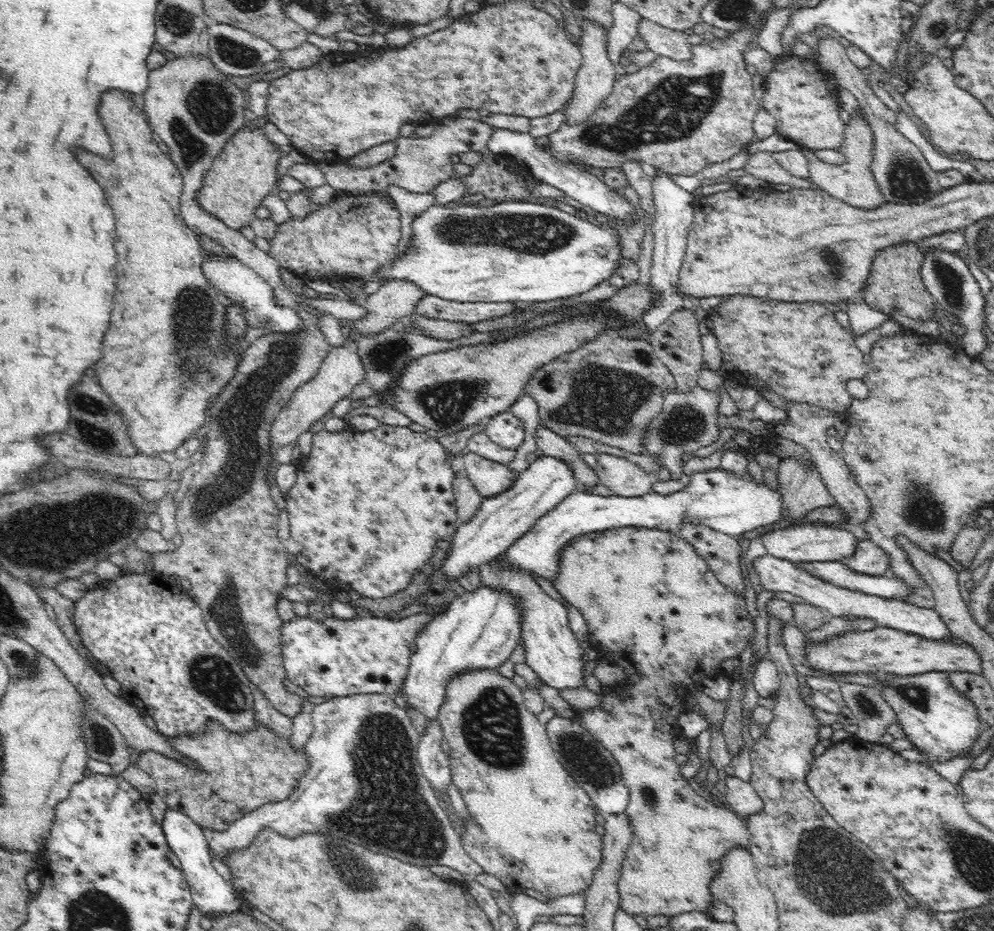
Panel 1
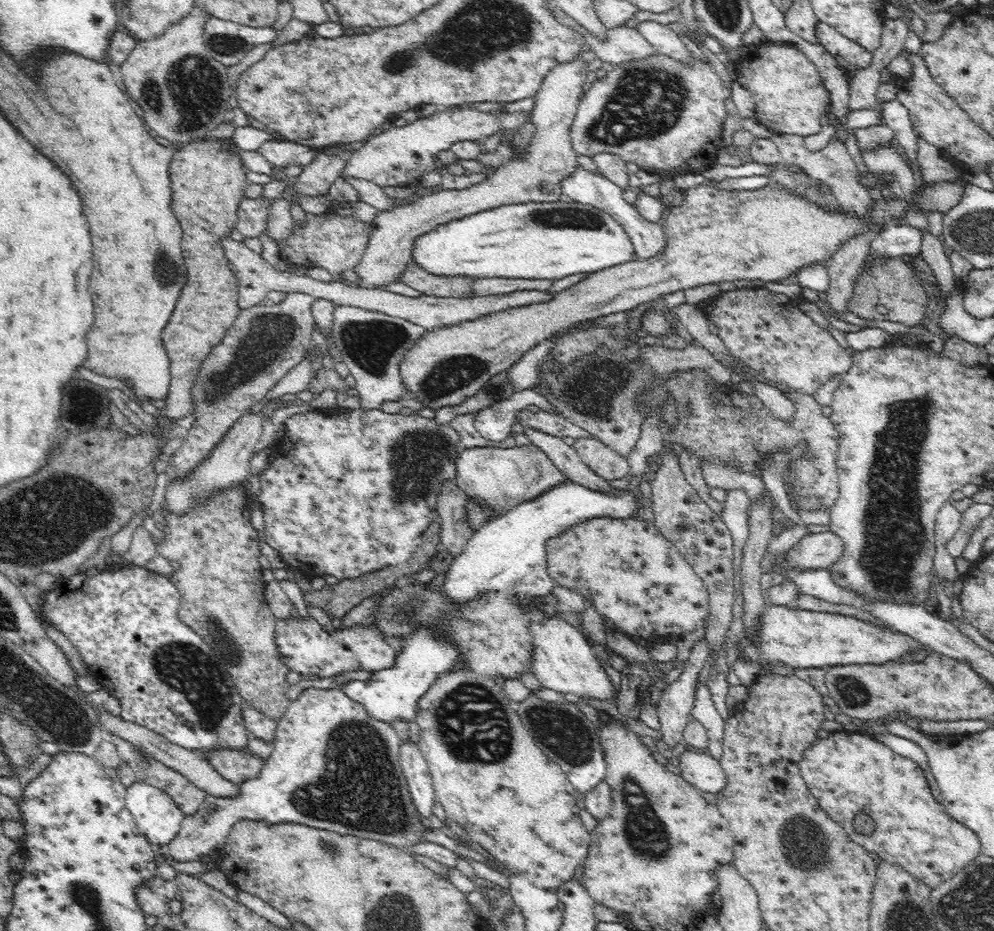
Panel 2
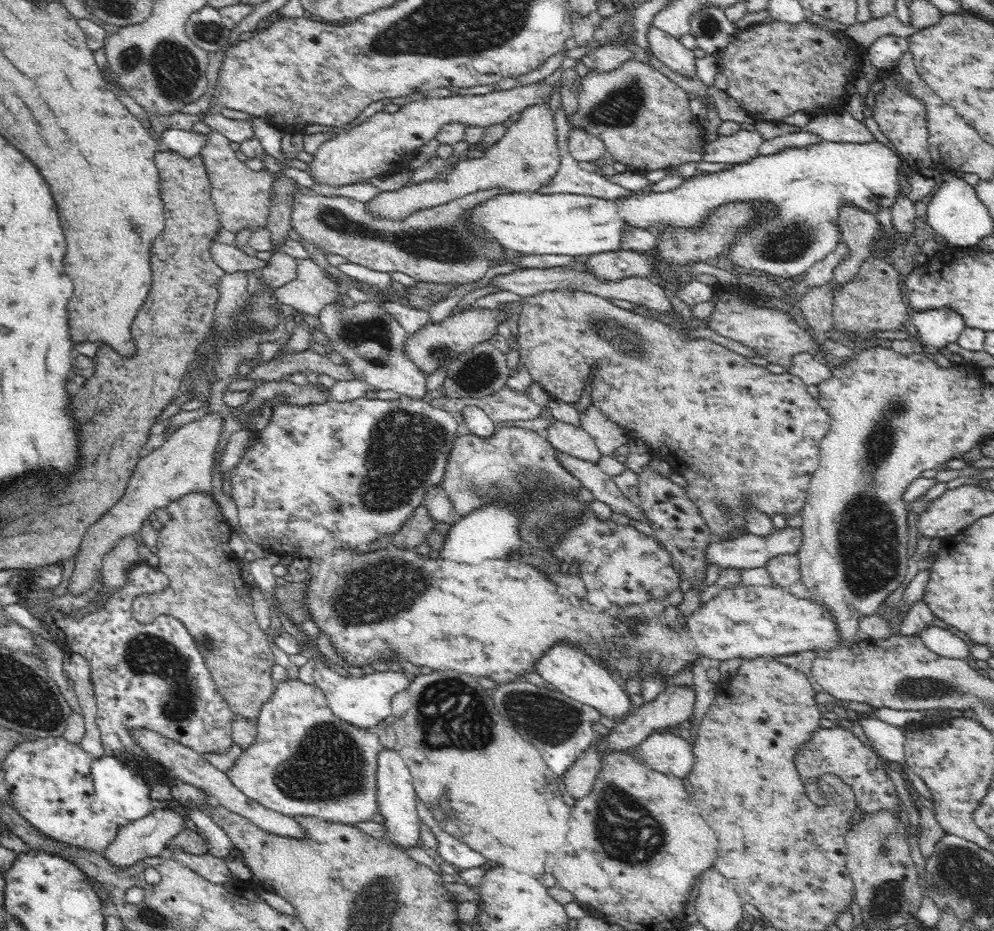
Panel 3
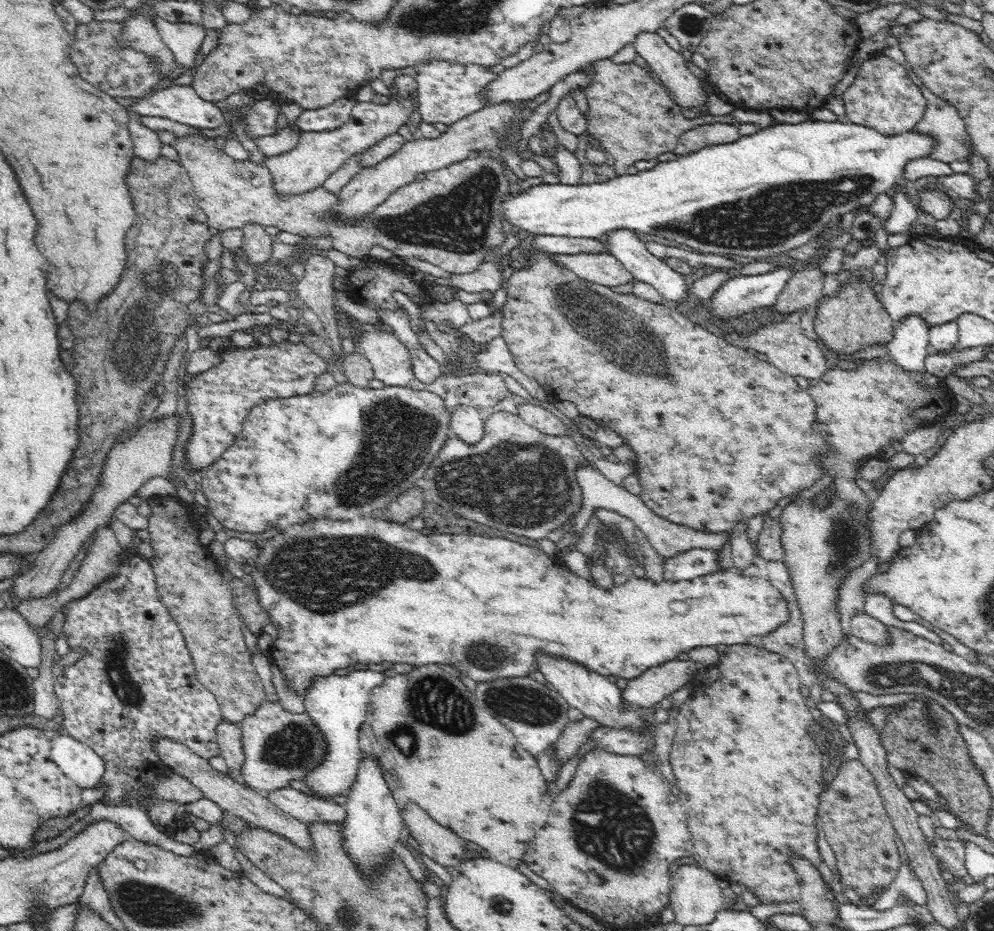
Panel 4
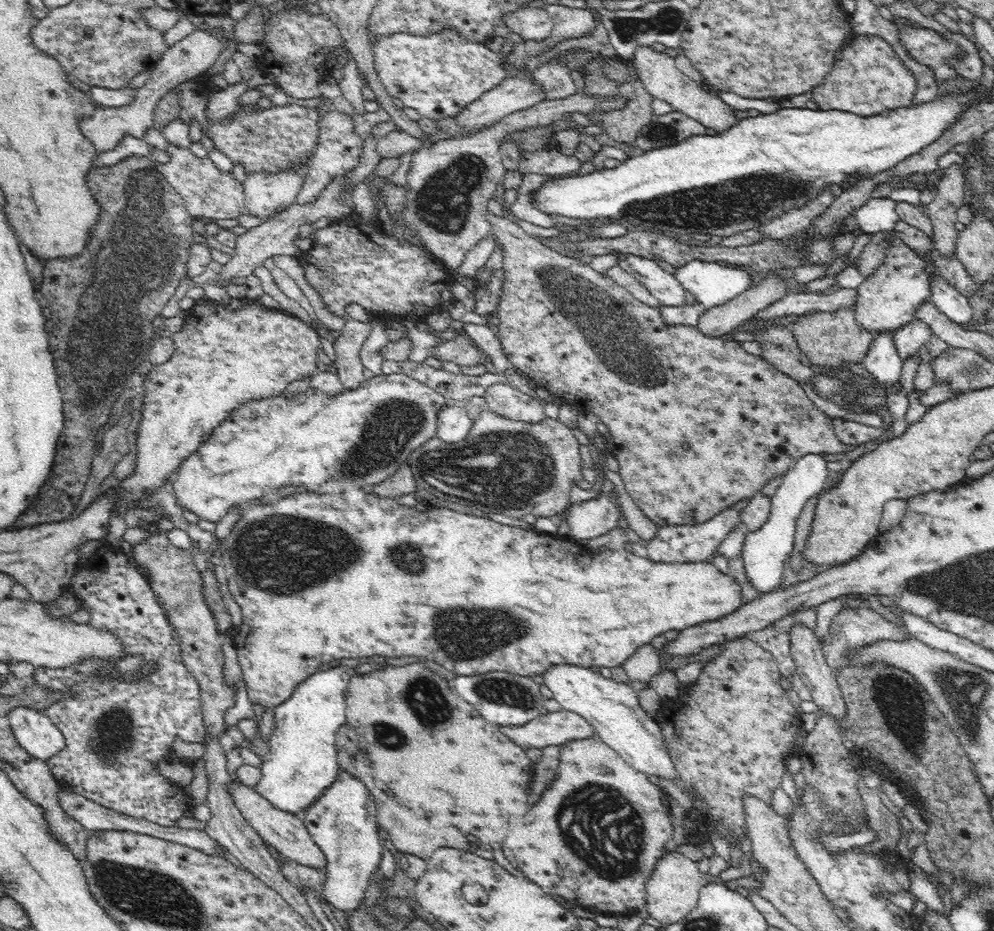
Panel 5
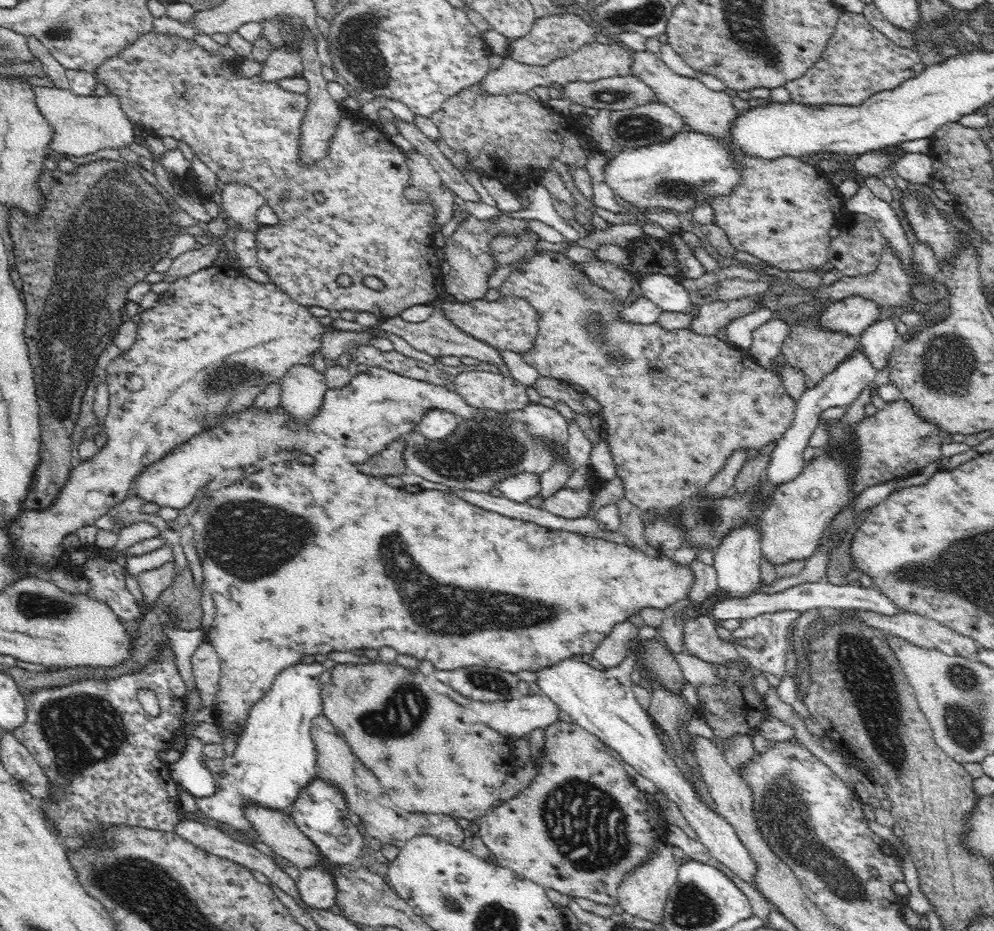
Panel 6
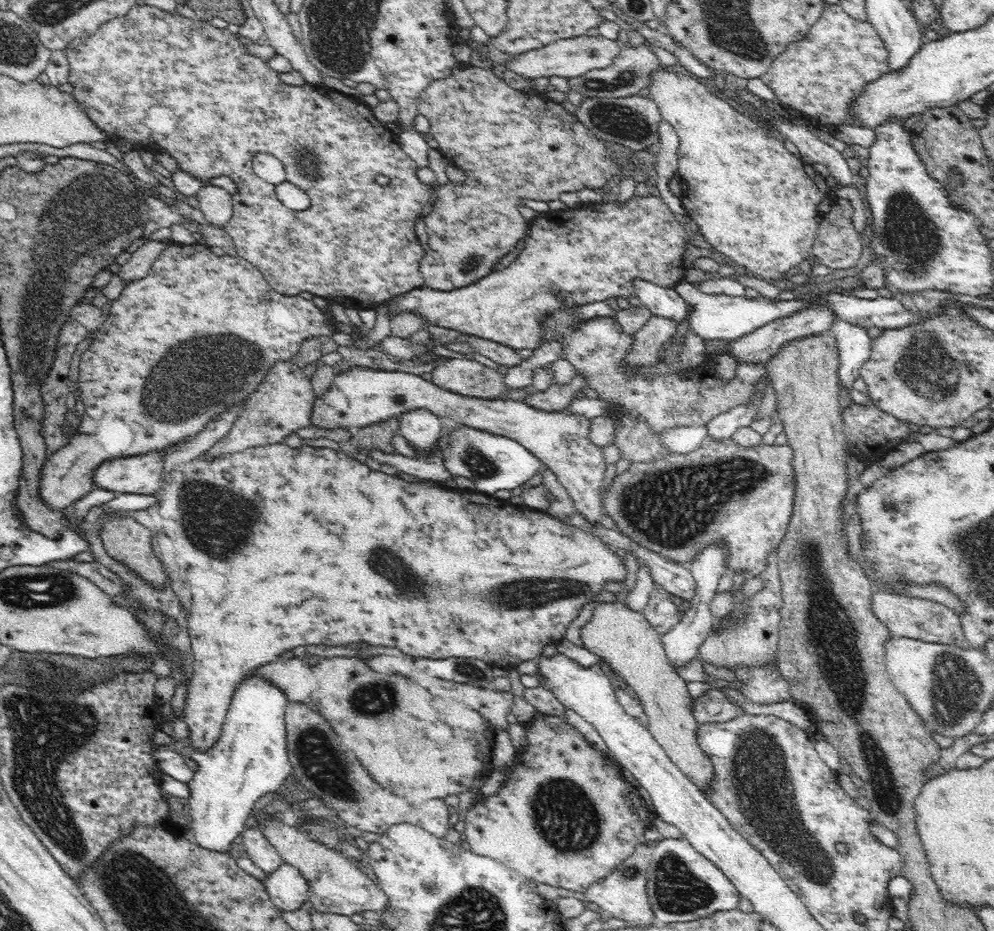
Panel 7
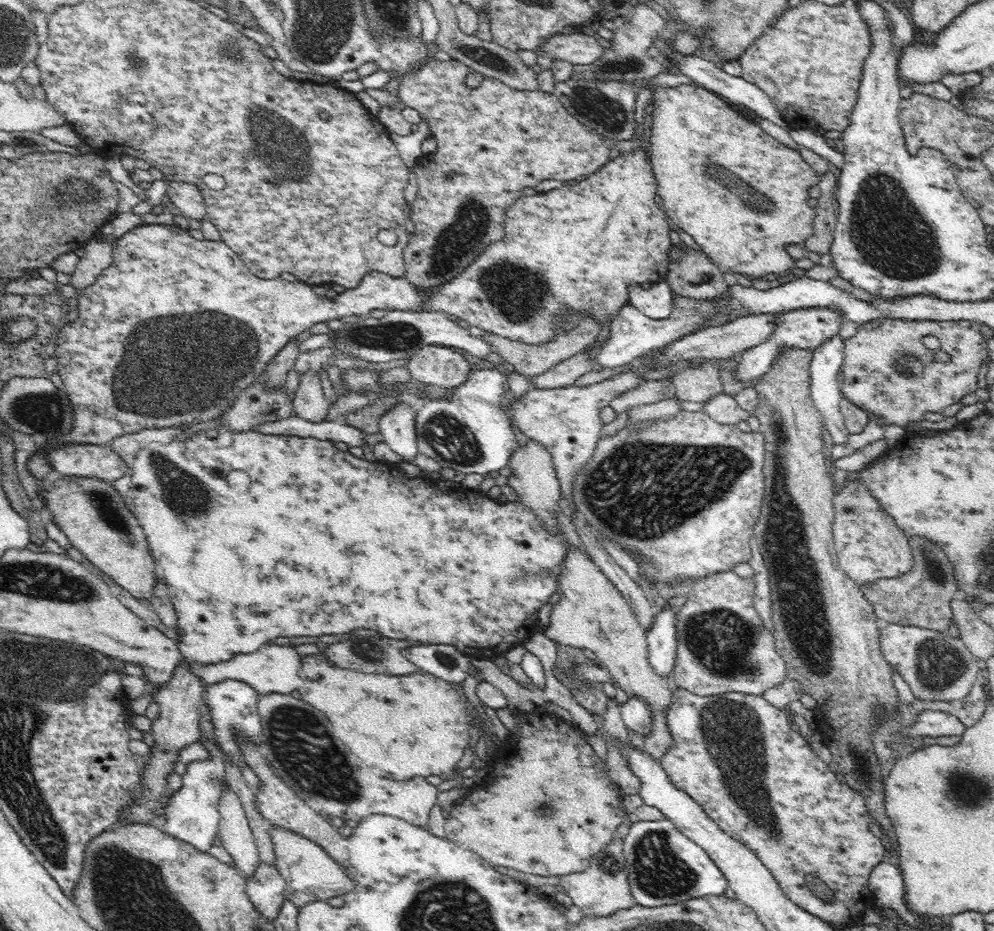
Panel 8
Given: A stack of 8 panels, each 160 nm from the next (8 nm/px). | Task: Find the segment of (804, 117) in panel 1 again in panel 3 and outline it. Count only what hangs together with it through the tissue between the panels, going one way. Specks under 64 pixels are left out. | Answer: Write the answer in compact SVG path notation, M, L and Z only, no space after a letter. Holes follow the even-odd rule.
M786 21L774 24L758 24L750 30L740 32L720 48L720 70L728 76L728 94L748 112L755 122L784 122L786 117L802 110L810 112L813 108L820 108L817 103L819 94L826 94L822 90L832 88L832 94L838 94L838 100L844 98L844 92L850 91L847 81L850 74L858 72L863 58L863 49L850 38L838 38L826 30L818 30L812 24L794 24L790 26Z

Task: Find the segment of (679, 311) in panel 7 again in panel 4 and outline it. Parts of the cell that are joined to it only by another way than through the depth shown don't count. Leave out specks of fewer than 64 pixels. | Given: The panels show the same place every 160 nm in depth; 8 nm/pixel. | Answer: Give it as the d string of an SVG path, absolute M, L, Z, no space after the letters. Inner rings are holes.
M618 229L608 233L607 251L615 256L626 270L629 270L638 281L646 282L653 286L663 297L668 300L685 300L688 297L688 290L690 289L689 280L686 280L684 270L675 271L668 266L664 260L656 257L646 247L644 241L636 231L630 229Z

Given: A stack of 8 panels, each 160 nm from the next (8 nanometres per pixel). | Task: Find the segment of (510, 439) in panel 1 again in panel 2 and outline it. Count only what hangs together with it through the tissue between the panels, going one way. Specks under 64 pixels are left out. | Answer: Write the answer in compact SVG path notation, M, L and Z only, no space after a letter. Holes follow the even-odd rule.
M534 388L514 393L510 399L492 404L475 415L474 425L480 435L494 442L502 442L511 438L513 426L518 422L518 414L530 405L542 411L552 413L554 407L550 402L538 395Z

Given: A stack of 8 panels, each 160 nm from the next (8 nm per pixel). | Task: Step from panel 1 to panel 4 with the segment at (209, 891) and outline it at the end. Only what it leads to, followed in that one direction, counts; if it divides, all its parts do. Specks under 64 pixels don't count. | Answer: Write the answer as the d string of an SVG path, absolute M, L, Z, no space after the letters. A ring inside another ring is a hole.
M49 733L53 737L52 759L75 785L91 791L106 787L108 762L87 744L70 735Z

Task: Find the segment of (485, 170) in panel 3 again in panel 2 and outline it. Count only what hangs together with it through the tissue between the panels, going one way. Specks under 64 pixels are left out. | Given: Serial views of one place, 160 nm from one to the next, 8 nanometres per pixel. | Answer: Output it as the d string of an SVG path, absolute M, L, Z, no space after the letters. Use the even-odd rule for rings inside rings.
M576 58L558 65L544 77L544 82L540 85L542 90L536 95L534 110L530 113L531 120L536 126L536 134L530 145L525 148L527 159L510 160L505 166L490 172L488 181L469 189L444 189L417 197L413 203L393 211L378 211L372 224L374 230L369 245L355 268L359 278L358 288L385 290L386 285L390 283L404 283L400 272L408 268L408 262L413 258L415 240L424 233L432 232L438 225L510 203L559 201L563 193L562 180L580 166L569 128L577 113L577 106L586 93L584 88L588 84L587 78L591 72L589 63Z

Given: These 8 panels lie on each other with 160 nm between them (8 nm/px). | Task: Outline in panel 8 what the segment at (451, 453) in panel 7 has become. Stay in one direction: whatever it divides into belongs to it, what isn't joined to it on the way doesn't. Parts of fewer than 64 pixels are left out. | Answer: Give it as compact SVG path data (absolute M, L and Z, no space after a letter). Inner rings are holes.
M478 368L474 371L469 379L459 387L455 389L446 390L445 397L439 401L427 401L426 405L420 410L416 411L417 414L417 430L418 430L418 451L429 458L432 458L440 463L443 462L445 467L452 467L452 469L462 472L462 474L480 474L484 476L497 476L501 474L500 471L511 467L509 462L511 458L517 454L519 449L518 441L516 441L516 435L511 430L511 422L506 416L501 415L501 400L506 391L504 386L507 384L508 374L498 371L498 369L483 369ZM438 422L441 422L441 428L445 434L453 438L460 444L460 448L457 451L455 460L450 461L446 459L437 449L436 445L431 442L432 427Z

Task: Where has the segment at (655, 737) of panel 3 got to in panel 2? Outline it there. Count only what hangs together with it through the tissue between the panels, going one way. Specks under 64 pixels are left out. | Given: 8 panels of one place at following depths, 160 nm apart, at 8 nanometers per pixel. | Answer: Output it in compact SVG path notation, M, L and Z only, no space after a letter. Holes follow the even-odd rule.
M683 751L674 769L681 778L702 792L724 794L728 788L728 777L719 760L708 752Z

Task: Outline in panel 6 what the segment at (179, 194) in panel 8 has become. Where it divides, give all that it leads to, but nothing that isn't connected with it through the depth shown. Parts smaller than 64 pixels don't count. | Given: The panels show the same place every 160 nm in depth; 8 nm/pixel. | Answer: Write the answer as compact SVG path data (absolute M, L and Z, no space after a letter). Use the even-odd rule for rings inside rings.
M243 182L225 184L221 191L222 206L228 217L244 227L256 224L256 212L260 205L265 205L265 196L256 190L252 190Z

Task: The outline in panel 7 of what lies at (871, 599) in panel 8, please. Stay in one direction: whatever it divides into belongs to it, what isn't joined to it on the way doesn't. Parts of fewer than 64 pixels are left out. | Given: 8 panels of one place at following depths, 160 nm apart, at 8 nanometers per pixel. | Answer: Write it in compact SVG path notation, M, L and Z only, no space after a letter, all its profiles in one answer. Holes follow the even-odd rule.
M877 589L873 594L871 609L874 615L886 625L892 636L962 649L973 648L962 631L959 614L942 603Z

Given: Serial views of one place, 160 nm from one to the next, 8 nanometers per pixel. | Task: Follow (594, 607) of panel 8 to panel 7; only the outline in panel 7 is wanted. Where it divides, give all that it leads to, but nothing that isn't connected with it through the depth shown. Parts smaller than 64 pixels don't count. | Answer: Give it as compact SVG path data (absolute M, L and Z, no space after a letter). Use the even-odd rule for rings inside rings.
M623 600L618 602L598 601L594 608L594 617L582 630L582 640L590 652L594 652L596 656L601 656L603 660L610 664L620 674L626 682L628 682L629 691L634 697L639 699L644 707L649 723L648 730L652 736L662 745L666 751L666 755L670 757L672 763L686 774L690 781L698 786L698 788L709 799L714 792L714 784L716 784L716 769L709 760L706 752L701 750L696 735L696 719L690 710L693 698L686 688L687 682L675 671L675 668L668 660L661 636L658 631L647 621L642 613L634 612L624 605Z

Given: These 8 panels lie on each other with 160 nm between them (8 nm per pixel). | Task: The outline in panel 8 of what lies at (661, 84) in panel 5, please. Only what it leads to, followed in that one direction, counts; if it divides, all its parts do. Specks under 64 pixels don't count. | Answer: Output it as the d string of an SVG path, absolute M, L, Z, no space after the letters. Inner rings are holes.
M658 86L654 88L652 100L651 167L670 222L690 234L722 270L740 272L749 278L790 270L795 260L786 248L790 244L804 245L812 234L815 209L809 190L816 185L823 186L812 165L798 151L781 144L760 125L747 120L728 100L701 86Z

